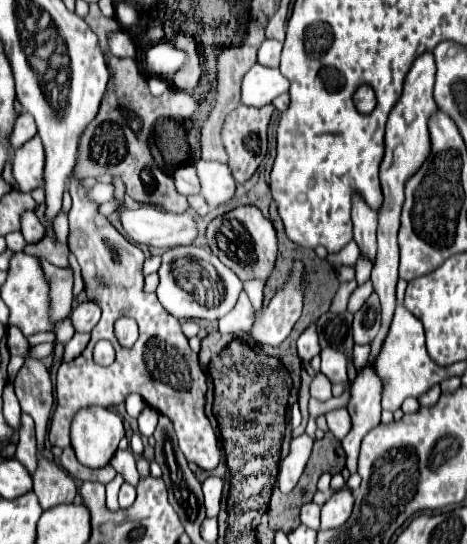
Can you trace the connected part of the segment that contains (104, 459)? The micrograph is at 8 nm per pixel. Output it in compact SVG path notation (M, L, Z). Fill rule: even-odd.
M87 407L73 419L71 447L85 467L97 469L111 461L123 435L123 421L117 413L103 407Z

